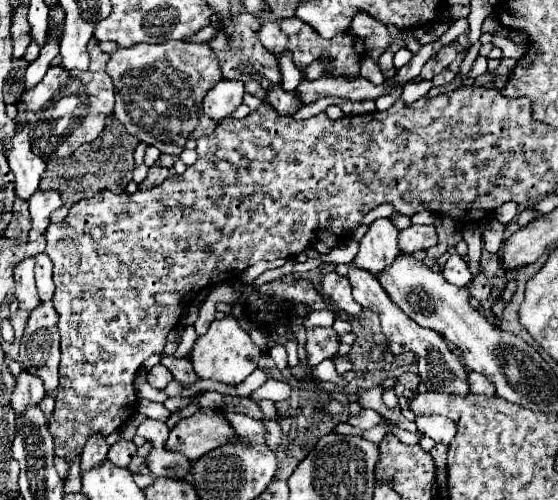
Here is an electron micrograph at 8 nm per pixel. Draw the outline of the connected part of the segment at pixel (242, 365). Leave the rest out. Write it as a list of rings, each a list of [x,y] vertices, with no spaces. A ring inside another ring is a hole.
[[[226,314],[222,320],[214,320],[206,334],[196,338],[190,356],[198,378],[212,378],[224,384],[240,384],[248,374],[258,368],[258,350],[260,348],[250,340],[238,318]]]

